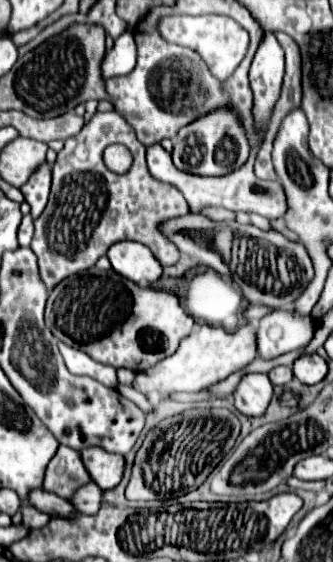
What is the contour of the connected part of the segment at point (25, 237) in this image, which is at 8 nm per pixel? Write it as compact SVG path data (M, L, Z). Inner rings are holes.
M24 215L22 223L20 223L20 229L18 229L18 243L20 243L20 247L30 247L32 233L34 233L32 215Z

